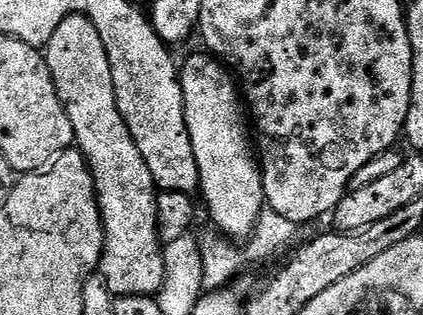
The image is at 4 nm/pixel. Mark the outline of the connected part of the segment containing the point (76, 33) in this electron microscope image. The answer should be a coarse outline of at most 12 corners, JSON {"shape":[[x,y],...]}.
{"shape":[[68,16],[48,69],[88,160],[113,297],[165,282],[158,189],[94,22]]}

